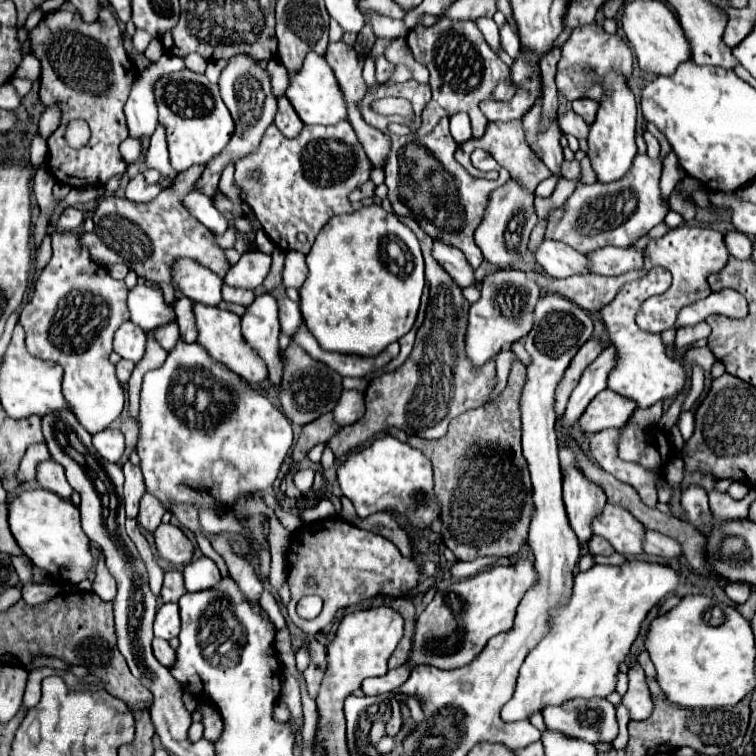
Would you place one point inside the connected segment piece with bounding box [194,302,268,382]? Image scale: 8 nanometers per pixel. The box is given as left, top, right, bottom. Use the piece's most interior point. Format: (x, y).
(219, 333)

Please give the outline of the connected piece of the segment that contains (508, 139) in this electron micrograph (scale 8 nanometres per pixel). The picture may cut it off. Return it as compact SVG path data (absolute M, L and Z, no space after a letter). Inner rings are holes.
M522 120L490 122L490 124L486 126L486 134L484 134L480 140L474 140L474 138L472 138L472 140L468 140L468 142L464 142L464 144L458 146L458 150L456 150L456 160L458 160L472 176L476 176L476 178L486 178L486 174L474 170L474 166L470 164L470 154L472 154L476 148L482 148L482 150L486 150L488 154L492 154L492 158L494 158L502 168L506 168L506 170L510 172L510 176L512 176L514 180L518 180L524 190L534 192L536 186L538 186L544 178L552 176L550 170L548 170L542 162L538 162L538 160L532 156L530 146L528 146L528 142L526 142L524 128L522 128Z

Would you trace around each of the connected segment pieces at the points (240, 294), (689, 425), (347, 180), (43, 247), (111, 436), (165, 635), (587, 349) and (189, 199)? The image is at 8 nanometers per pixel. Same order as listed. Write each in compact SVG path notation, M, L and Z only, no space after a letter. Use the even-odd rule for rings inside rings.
M224 286L222 288L222 298L226 302L232 304L242 304L242 306L250 306L256 298L254 290L246 290L246 288L234 288L234 286Z
M692 410L680 414L680 418L678 418L678 428L680 428L684 440L688 440L688 438L692 436L692 430L694 430L694 414L692 414Z
M342 120L334 126L304 126L296 138L282 136L280 130L274 124L270 124L258 150L236 162L234 184L242 190L242 200L252 208L252 212L256 214L264 232L276 244L276 248L298 250L302 254L308 254L318 232L332 216L352 212L348 194L368 180L370 170L372 170L372 162L366 158L364 148L360 146L348 120ZM298 232L304 232L308 236L306 244L300 244L296 240Z
M46 236L36 252L36 270L40 272L48 262L50 262L50 256L52 256L52 246L50 246L50 236Z
M106 428L92 436L92 444L98 450L98 454L108 462L118 462L124 454L124 436L120 430Z
M162 604L154 620L154 636L162 640L170 640L170 638L176 638L178 632L180 632L178 604Z
M588 340L580 350L578 354L572 358L564 378L560 380L558 384L558 390L556 390L556 398L554 398L554 412L556 412L556 418L562 418L564 410L566 410L566 404L568 404L568 398L572 394L572 390L576 388L582 372L598 358L598 354L602 352L602 344L598 340Z
M192 192L186 196L184 200L184 206L190 210L192 216L196 216L206 228L210 228L212 234L220 236L226 232L228 228L228 220L224 218L222 212L216 210L216 206L212 206L212 198L204 196L202 192Z

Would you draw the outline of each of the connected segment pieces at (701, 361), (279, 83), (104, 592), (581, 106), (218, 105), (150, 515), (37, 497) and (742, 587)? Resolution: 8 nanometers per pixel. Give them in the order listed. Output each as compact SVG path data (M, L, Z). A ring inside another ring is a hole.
M704 346L704 348L692 348L692 350L688 350L686 354L684 354L684 358L682 358L682 364L686 366L686 368L692 368L692 366L700 366L702 370L706 370L706 372L710 372L710 368L712 368L712 364L716 362L716 358L714 358L714 354Z
M274 58L274 60L268 62L268 72L270 72L270 78L272 78L274 94L282 96L286 92L286 86L288 86L288 72L286 72L286 68Z
M100 558L96 562L96 578L94 578L94 594L98 594L102 600L106 602L114 602L114 594L116 594L116 582L114 578L108 574L106 566L104 566L104 558Z
M582 98L582 100L574 100L572 102L572 110L576 114L580 114L584 118L586 124L592 124L596 118L596 110L598 110L598 102L590 100L590 98Z
M184 68L178 72L178 80L162 76L154 84L154 96L160 112L160 124L166 128L170 164L176 172L186 170L192 164L206 164L230 142L234 120L220 98L218 84L212 84L204 74Z
M144 494L142 500L140 500L138 524L142 526L144 532L152 534L152 532L156 530L156 526L160 526L164 512L166 512L166 508L164 508L152 494Z
M44 488L26 490L14 498L14 502L8 506L8 514L10 530L22 552L32 560L34 566L46 570L54 582L62 580L76 586L90 576L94 566L90 538L86 538L80 526L82 522L78 508L70 500L64 500Z
M732 584L732 586L726 586L724 590L726 590L728 598L732 602L736 602L736 604L744 604L748 600L748 596L750 596L750 590L748 590L746 584Z

